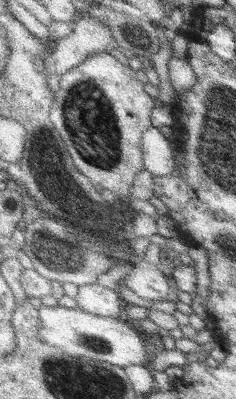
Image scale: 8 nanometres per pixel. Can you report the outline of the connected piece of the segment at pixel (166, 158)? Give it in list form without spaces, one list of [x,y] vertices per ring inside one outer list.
[[[152,128],[146,134],[146,140],[143,145],[145,150],[145,165],[147,170],[155,176],[173,177],[178,170],[176,163],[176,145],[164,137],[164,129]]]

